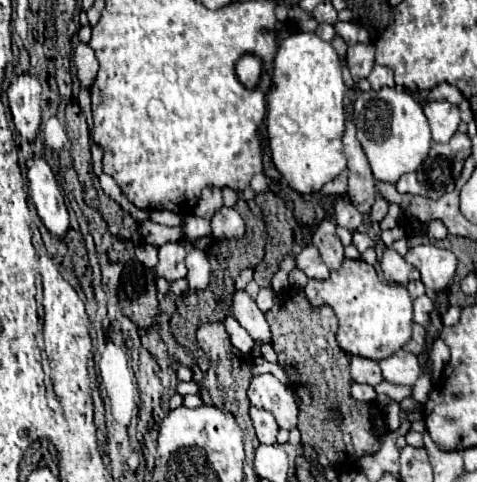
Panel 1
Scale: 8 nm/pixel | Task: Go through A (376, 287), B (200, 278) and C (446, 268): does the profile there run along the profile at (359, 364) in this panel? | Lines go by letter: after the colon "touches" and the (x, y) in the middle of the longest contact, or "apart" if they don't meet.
A: touches (366, 357)
B: apart
C: apart

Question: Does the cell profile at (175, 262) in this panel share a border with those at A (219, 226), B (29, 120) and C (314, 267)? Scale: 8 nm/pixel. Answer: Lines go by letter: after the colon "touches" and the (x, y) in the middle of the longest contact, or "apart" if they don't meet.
A: apart
B: apart
C: apart

